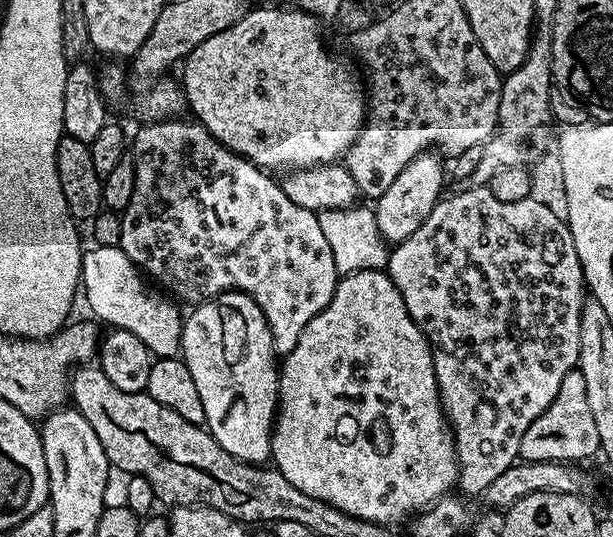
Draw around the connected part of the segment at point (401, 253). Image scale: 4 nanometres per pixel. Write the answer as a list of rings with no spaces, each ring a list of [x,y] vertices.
[[[479,186],[478,188],[462,188],[458,194],[441,197],[436,207],[430,212],[430,216],[426,216],[426,220],[418,228],[418,232],[414,232],[406,240],[391,247],[386,273],[394,280],[394,284],[398,288],[398,292],[402,292],[402,300],[406,300],[406,312],[410,312],[410,316],[420,326],[428,342],[432,346],[432,359],[434,360],[434,372],[438,380],[438,388],[440,389],[440,404],[444,408],[445,419],[452,431],[453,439],[456,443],[456,464],[458,467],[458,486],[464,489],[465,495],[476,494],[483,495],[484,490],[490,484],[494,484],[494,480],[498,480],[498,476],[502,476],[502,472],[506,472],[506,468],[515,466],[520,458],[520,445],[522,444],[522,436],[526,436],[526,428],[530,424],[534,424],[534,420],[538,420],[538,416],[542,416],[542,412],[546,412],[546,408],[550,408],[550,404],[554,400],[554,396],[558,396],[558,387],[562,384],[562,376],[566,376],[566,372],[577,369],[580,361],[580,345],[582,344],[582,336],[580,335],[580,325],[582,324],[582,312],[586,301],[586,287],[584,284],[584,269],[578,260],[578,252],[574,248],[574,236],[570,232],[567,221],[563,217],[560,218],[547,206],[544,202],[539,202],[536,196],[523,198],[522,200],[514,200],[507,202],[506,200],[498,200],[498,196],[494,196],[494,192],[490,192],[488,187]]]

